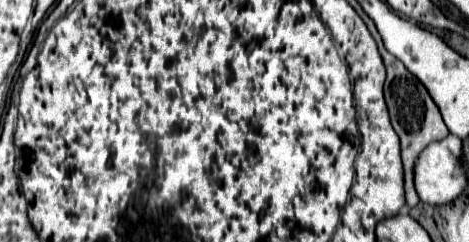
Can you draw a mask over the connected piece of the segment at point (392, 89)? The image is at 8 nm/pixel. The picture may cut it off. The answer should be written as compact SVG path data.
M381 41L377 45L379 45L379 53L383 57L385 71L387 71L383 93L385 93L385 101L387 101L387 107L389 107L391 125L393 125L395 133L401 139L401 159L411 159L411 179L409 177L405 179L405 203L407 203L407 207L415 207L419 203L419 197L417 197L417 193L413 189L413 161L425 149L425 145L429 145L431 141L439 141L439 139L447 137L449 131L447 131L447 127L445 127L445 123L441 119L439 109L433 105L433 99L429 97L427 89L423 87L423 83L419 83L419 79L415 79L405 69L405 65L399 59L395 59L383 47Z

